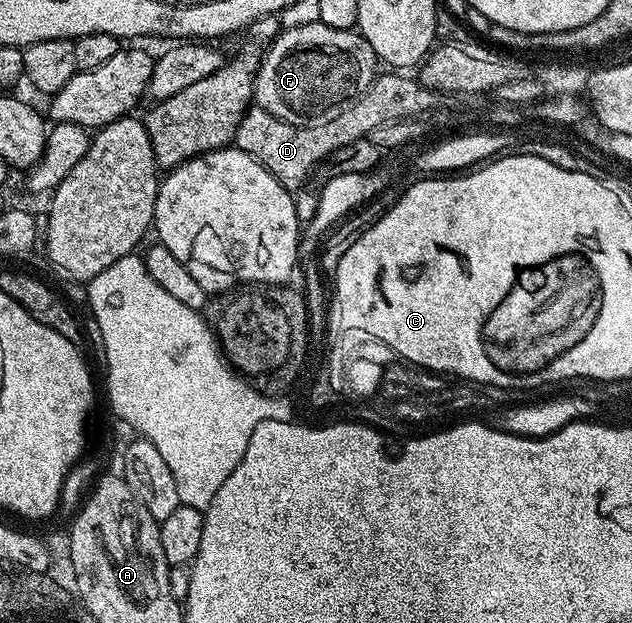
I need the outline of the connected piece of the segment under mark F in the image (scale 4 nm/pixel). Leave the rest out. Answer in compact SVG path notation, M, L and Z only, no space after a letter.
M320 20L283 30L267 49L262 68L255 75L254 101L259 108L291 125L321 125L334 119L345 105L361 97L378 76L376 52L359 32L326 27Z

